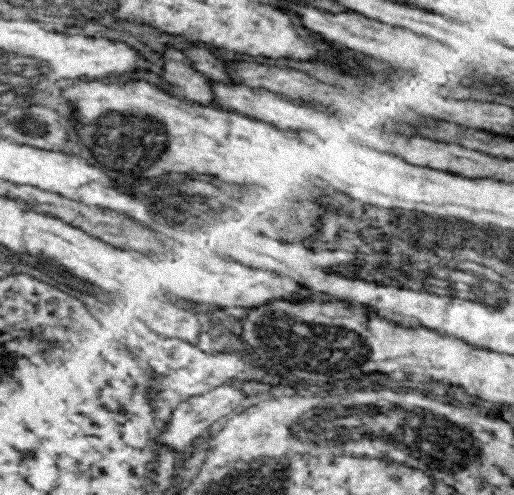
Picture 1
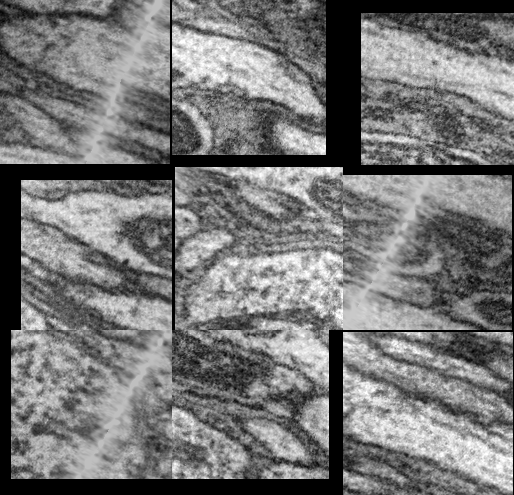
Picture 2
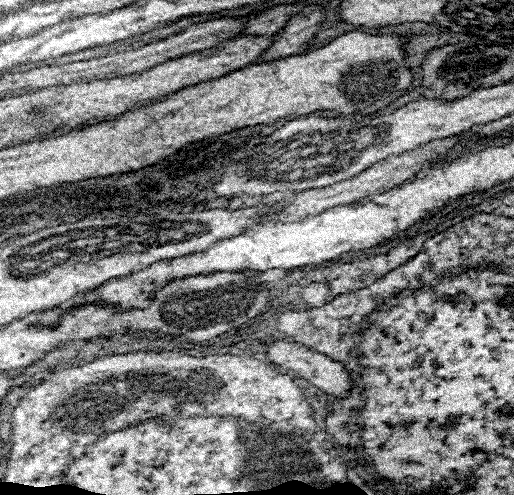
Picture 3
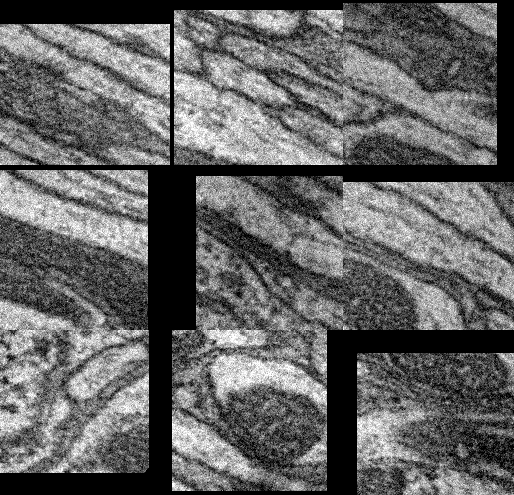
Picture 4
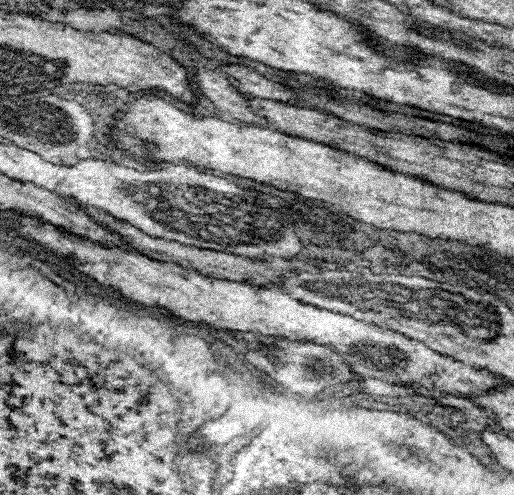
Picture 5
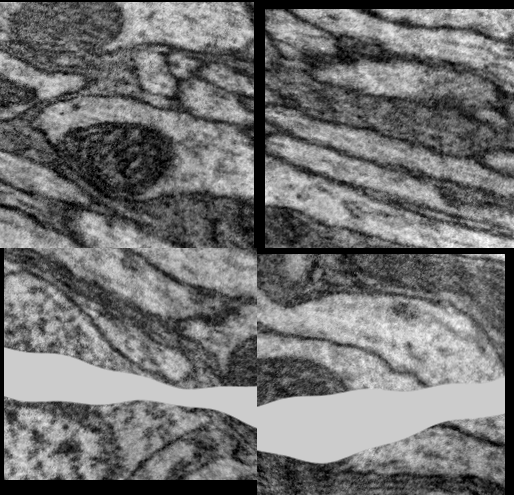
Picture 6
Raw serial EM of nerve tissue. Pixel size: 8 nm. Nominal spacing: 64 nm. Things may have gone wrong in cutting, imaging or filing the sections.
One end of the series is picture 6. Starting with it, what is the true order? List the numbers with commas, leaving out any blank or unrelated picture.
6, 4, 1, 3, 5, 2

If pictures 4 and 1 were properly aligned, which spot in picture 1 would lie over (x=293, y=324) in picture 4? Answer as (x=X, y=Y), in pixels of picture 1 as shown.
(x=148, y=344)

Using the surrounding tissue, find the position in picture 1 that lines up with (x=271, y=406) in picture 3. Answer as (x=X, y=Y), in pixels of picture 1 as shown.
(x=254, y=447)

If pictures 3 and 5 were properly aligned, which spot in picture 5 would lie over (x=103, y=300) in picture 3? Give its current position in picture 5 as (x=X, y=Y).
(x=404, y=357)

